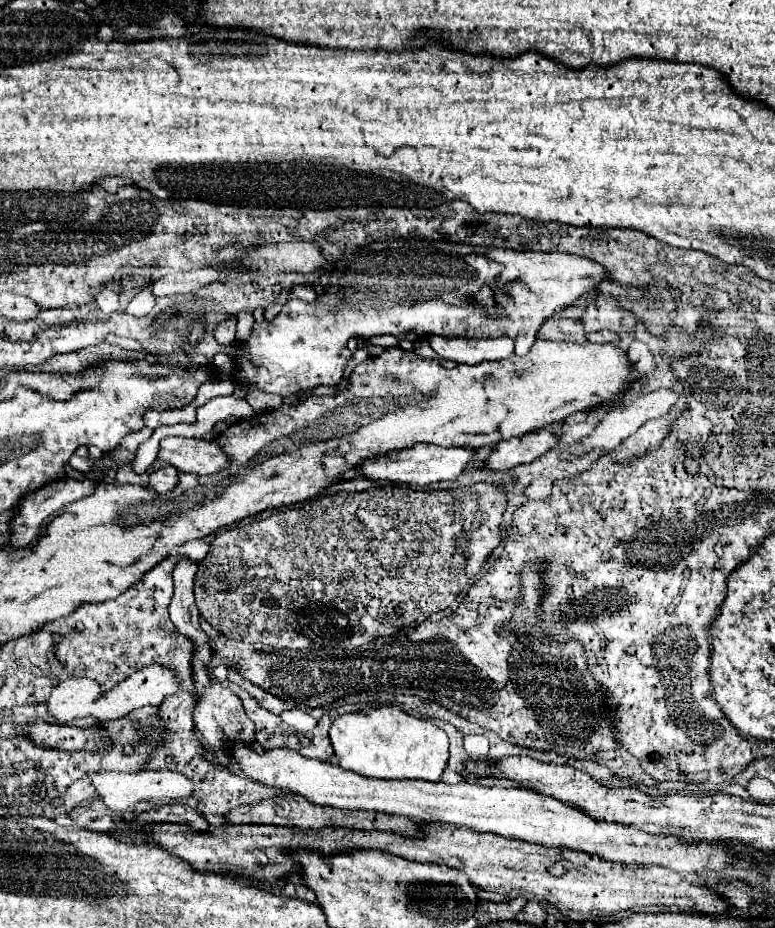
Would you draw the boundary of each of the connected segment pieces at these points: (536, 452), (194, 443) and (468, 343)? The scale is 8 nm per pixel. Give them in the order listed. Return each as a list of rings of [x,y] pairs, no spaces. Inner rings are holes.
[[[535,430],[521,438],[511,438],[507,442],[499,442],[493,454],[487,460],[487,468],[491,470],[507,470],[519,464],[533,462],[535,458],[543,456],[551,448],[559,446],[559,436],[551,434],[549,430]]]
[[[177,436],[161,440],[157,460],[191,474],[215,474],[227,466],[227,456],[213,442]]]
[[[431,336],[429,346],[439,358],[455,364],[479,364],[483,360],[499,360],[513,354],[513,342],[507,336],[501,338],[443,338]]]

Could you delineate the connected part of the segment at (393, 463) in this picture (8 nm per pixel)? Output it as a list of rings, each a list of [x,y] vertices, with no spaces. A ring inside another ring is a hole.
[[[415,444],[413,448],[405,448],[399,452],[391,452],[391,454],[367,460],[357,468],[357,472],[371,480],[391,480],[391,482],[403,482],[411,486],[429,486],[433,482],[445,482],[461,476],[461,472],[473,462],[473,456],[475,456],[473,448]]]

